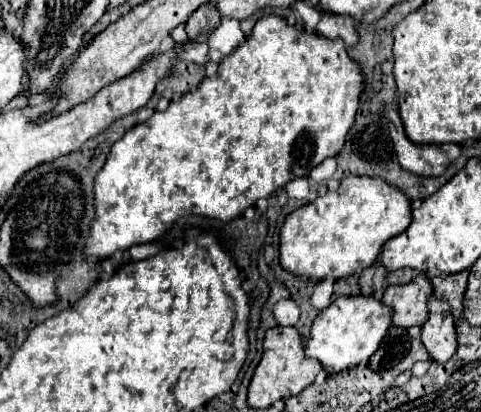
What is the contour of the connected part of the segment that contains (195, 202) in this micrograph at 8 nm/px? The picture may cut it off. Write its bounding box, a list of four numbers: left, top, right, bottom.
[82,16,364,258]

